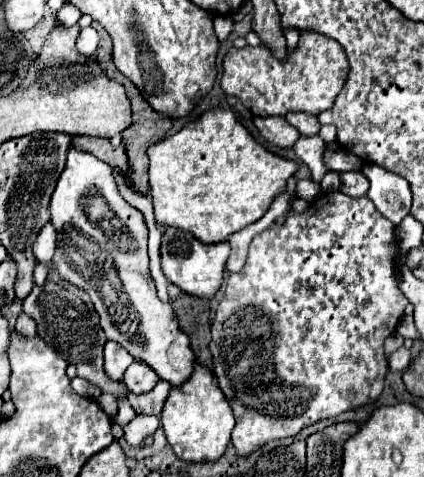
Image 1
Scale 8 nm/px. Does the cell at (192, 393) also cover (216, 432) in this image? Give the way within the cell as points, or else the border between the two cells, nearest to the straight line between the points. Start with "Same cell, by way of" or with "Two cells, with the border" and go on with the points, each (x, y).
Same cell, by way of (195, 417)

